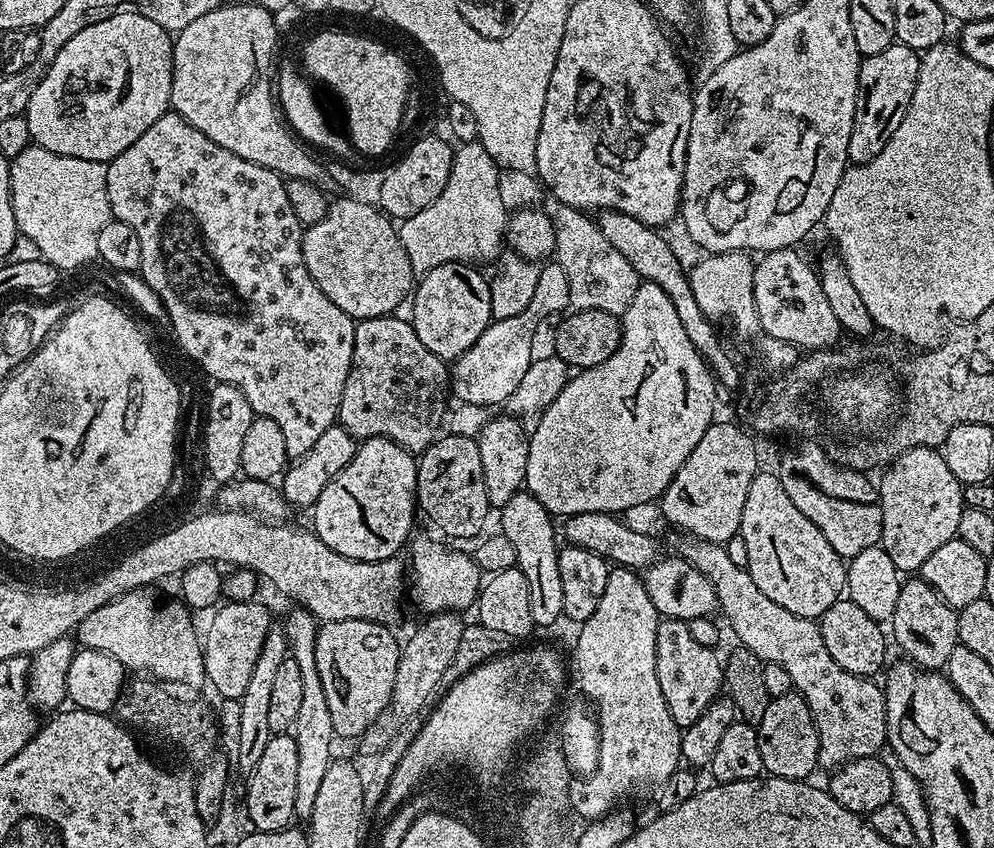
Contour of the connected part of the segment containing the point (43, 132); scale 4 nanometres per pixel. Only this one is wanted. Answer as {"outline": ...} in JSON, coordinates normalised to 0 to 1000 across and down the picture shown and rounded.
{"outline":[[[115,17],[115,21],[95,26],[95,31],[87,31],[87,35],[74,40],[74,45],[58,59],[58,68],[54,68],[46,92],[42,92],[28,121],[26,136],[32,170],[70,186],[106,191],[123,182],[127,172],[135,172],[135,167],[170,131],[174,51],[168,35],[159,31],[159,26],[151,26],[151,21],[143,21],[143,17]]]}

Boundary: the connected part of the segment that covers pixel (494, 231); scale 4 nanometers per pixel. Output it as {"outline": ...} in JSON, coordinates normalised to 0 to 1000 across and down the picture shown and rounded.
{"outline":[[[470,166],[458,176],[448,224],[429,248],[421,248],[401,265],[402,284],[415,314],[497,307],[504,298],[510,246],[501,224],[502,208],[503,199],[482,166]]]}

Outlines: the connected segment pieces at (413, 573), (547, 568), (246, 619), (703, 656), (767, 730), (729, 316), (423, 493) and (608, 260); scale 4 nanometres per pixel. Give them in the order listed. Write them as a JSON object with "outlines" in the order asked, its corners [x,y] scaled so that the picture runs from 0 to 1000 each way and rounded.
{"outlines":[[[[420,631],[413,638],[414,665],[412,660],[412,708],[427,721],[466,723],[466,717],[474,718],[478,713],[485,692],[483,669],[476,663],[474,654],[468,651],[454,651],[446,646],[439,637],[431,632]]],[[[529,578],[517,583],[509,597],[501,601],[503,608],[502,626],[509,634],[513,634],[517,643],[519,654],[519,669],[529,677],[529,686],[533,696],[533,724],[535,735],[540,742],[551,741],[554,736],[559,736],[567,726],[565,715],[565,680],[561,677],[561,640],[558,632],[561,632],[561,623],[557,617],[554,604],[541,592]]],[[[257,706],[226,711],[226,717],[216,718],[217,728],[213,737],[203,750],[205,765],[205,796],[208,805],[218,816],[218,822],[226,825],[240,825],[252,805],[252,794],[256,791],[256,781],[264,771],[264,757],[268,748],[276,739],[276,731],[266,712],[258,712]]],[[[665,730],[660,744],[660,794],[666,823],[674,837],[674,847],[684,860],[695,856],[725,820],[728,809],[728,789],[720,764],[711,764],[698,757],[691,735],[686,731]]],[[[798,814],[774,824],[771,842],[761,858],[763,884],[767,884],[769,910],[775,915],[786,915],[792,920],[812,921],[817,909],[822,909],[825,894],[825,867],[815,842],[815,833]]],[[[745,295],[742,297],[721,297],[709,301],[707,304],[709,307],[700,317],[695,317],[694,321],[698,351],[702,356],[706,370],[710,370],[710,375],[717,380],[733,377],[736,381],[737,389],[748,401],[757,401],[760,396],[764,397],[766,389],[765,381],[763,380],[763,366],[760,363],[759,354],[759,323],[761,313],[758,303],[752,296]]],[[[448,513],[436,519],[428,533],[422,534],[419,544],[419,593],[422,603],[431,607],[432,616],[441,626],[459,637],[474,638],[488,626],[487,617],[493,605],[489,564],[485,564],[485,535],[481,535],[476,515]]],[[[560,239],[558,244],[559,246],[554,246],[553,250],[559,282],[557,307],[563,310],[563,316],[567,320],[574,362],[579,366],[610,366],[611,369],[625,371],[634,351],[638,351],[638,342],[646,333],[644,324],[638,318],[638,314],[634,314],[634,309],[630,309],[630,304],[626,304],[626,300],[622,300],[622,295],[618,295],[618,290],[614,290],[614,285],[610,285],[606,271],[602,271],[599,258],[591,249],[565,239]]]]}

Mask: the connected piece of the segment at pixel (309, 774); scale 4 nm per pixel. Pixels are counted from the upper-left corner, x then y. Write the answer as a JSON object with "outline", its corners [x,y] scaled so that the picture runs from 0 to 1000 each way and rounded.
{"outline":[[[295,716],[295,722],[284,732],[284,739],[290,754],[292,777],[300,781],[304,790],[304,829],[300,836],[300,847],[296,851],[293,867],[300,880],[300,917],[297,919],[296,946],[298,947],[297,966],[308,969],[314,962],[316,945],[323,930],[324,917],[334,902],[334,873],[336,864],[332,851],[332,833],[328,833],[328,814],[324,814],[324,800],[320,800],[320,785],[316,776],[320,732],[306,716]]]}

